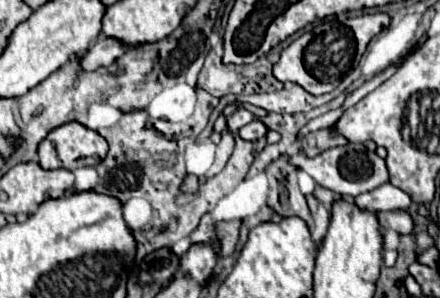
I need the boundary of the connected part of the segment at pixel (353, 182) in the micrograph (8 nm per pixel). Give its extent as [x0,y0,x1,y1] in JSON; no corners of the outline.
[289,143,389,197]

